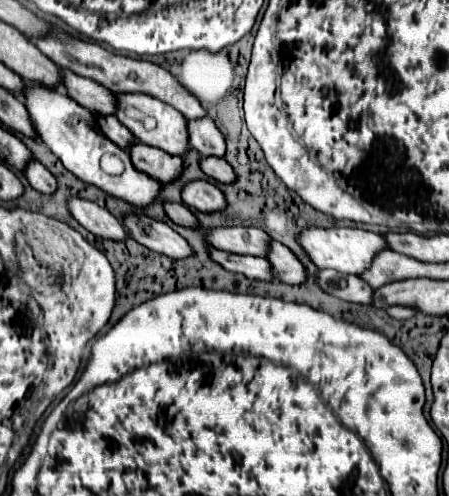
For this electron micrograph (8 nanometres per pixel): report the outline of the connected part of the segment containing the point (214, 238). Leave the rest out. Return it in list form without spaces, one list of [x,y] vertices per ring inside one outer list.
[[[221,226],[211,228],[205,234],[205,242],[217,250],[233,252],[233,254],[251,254],[265,256],[269,236],[261,228],[245,228],[245,226]]]

